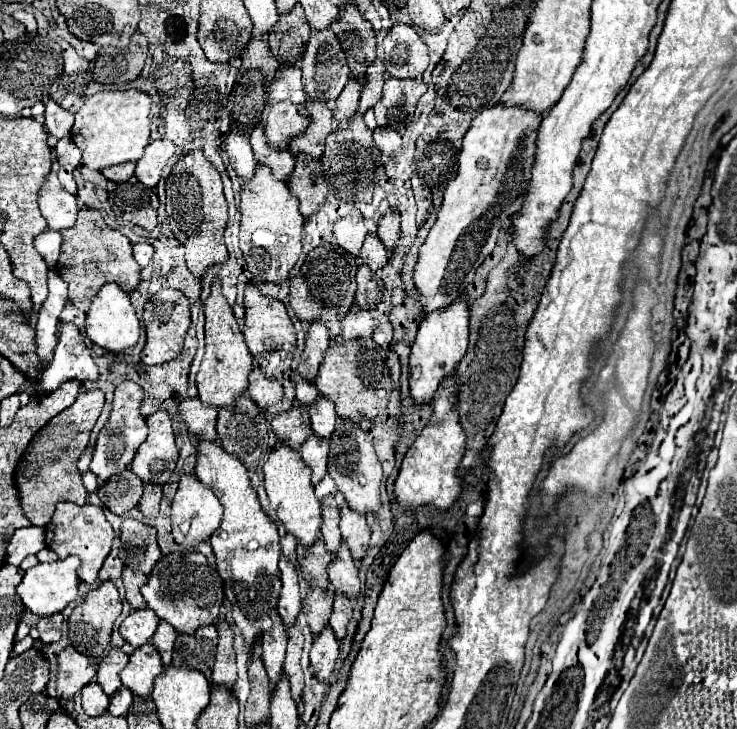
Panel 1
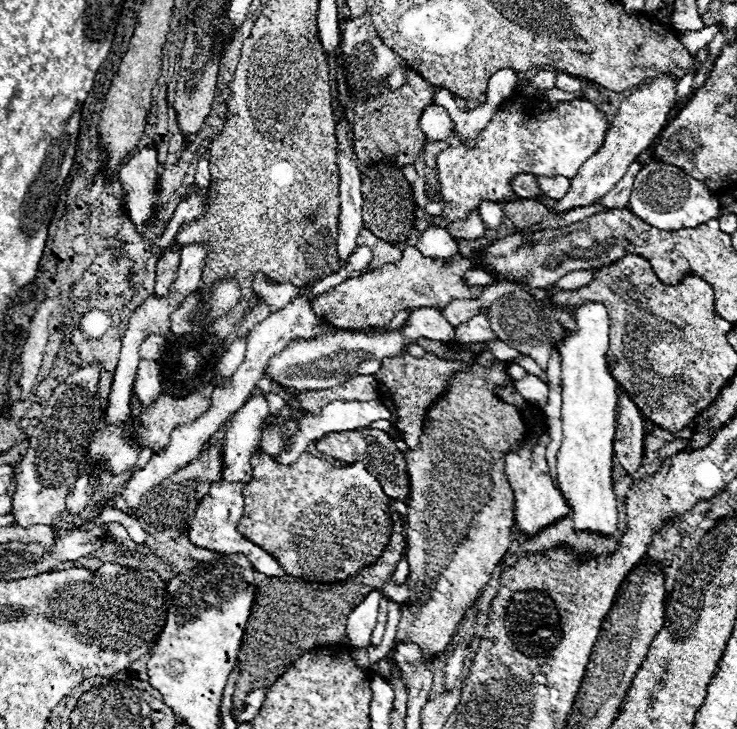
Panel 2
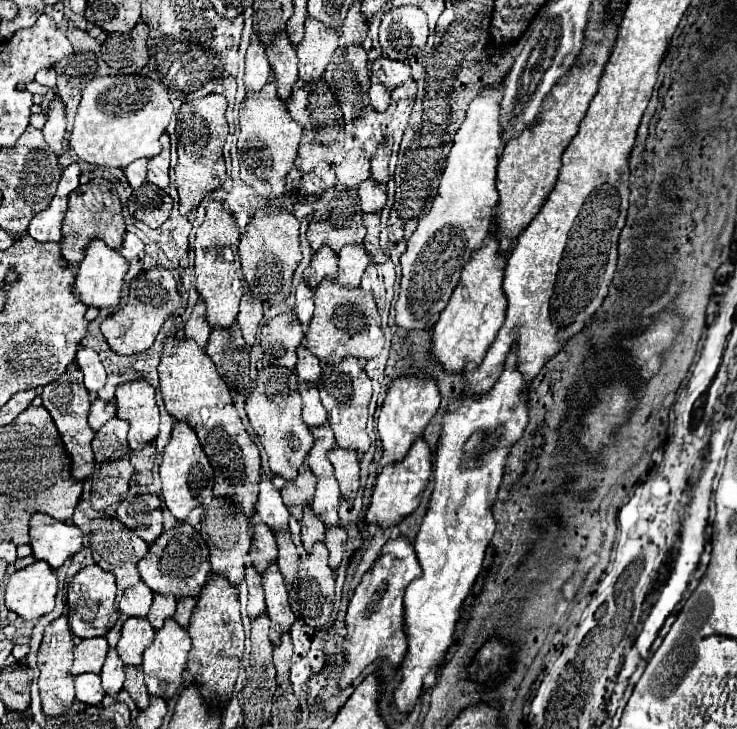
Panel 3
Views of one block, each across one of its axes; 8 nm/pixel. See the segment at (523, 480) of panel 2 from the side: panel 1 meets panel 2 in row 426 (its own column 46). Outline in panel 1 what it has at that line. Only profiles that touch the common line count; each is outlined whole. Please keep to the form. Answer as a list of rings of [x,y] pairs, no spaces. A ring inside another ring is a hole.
[[[60,502],[60,504],[56,504],[56,512],[44,530],[46,530],[46,546],[50,550],[54,550],[60,560],[64,560],[72,554],[78,556],[82,560],[78,576],[80,576],[80,580],[92,584],[98,578],[98,572],[100,572],[100,568],[110,552],[112,540],[114,540],[114,530],[112,530],[112,524],[106,520],[104,510],[100,506],[92,506],[92,504],[76,506],[72,502]]]

